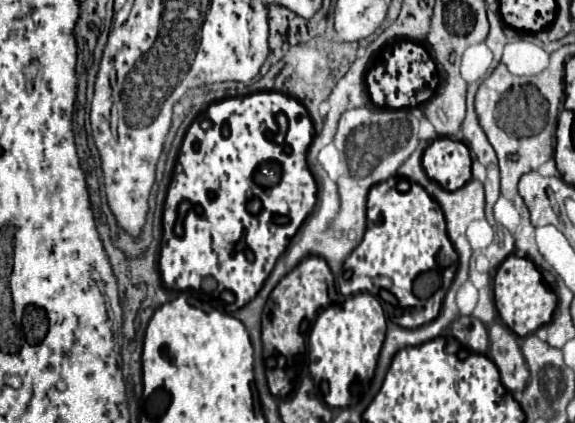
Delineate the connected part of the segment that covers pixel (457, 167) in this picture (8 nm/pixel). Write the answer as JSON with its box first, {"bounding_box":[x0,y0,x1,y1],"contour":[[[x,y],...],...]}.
{"bounding_box":[423,139,471,191],"contour":[[[435,139],[423,153],[423,169],[445,191],[457,191],[471,179],[469,149],[455,139]]]}

